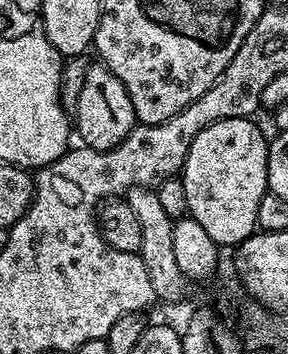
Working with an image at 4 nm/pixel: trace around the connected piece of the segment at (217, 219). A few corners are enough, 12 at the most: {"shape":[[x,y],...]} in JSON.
{"shape":[[254,119],[193,138],[183,200],[220,246],[257,231],[267,145]]}

